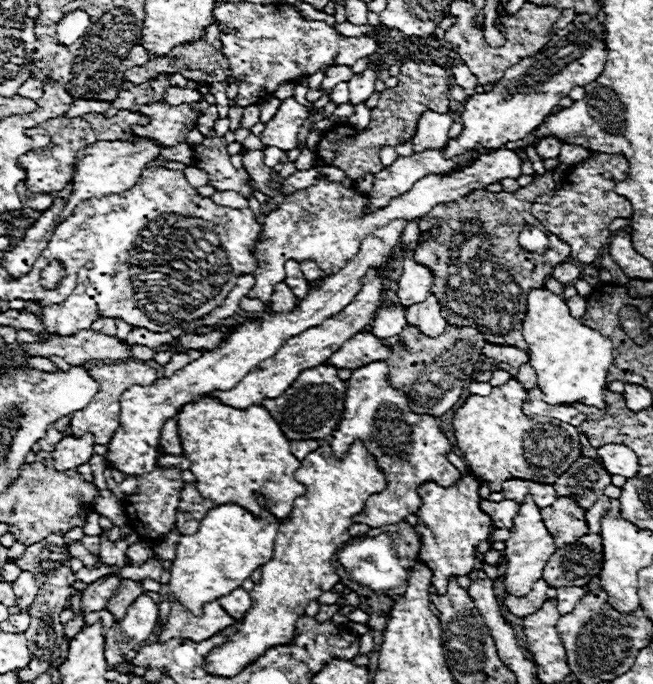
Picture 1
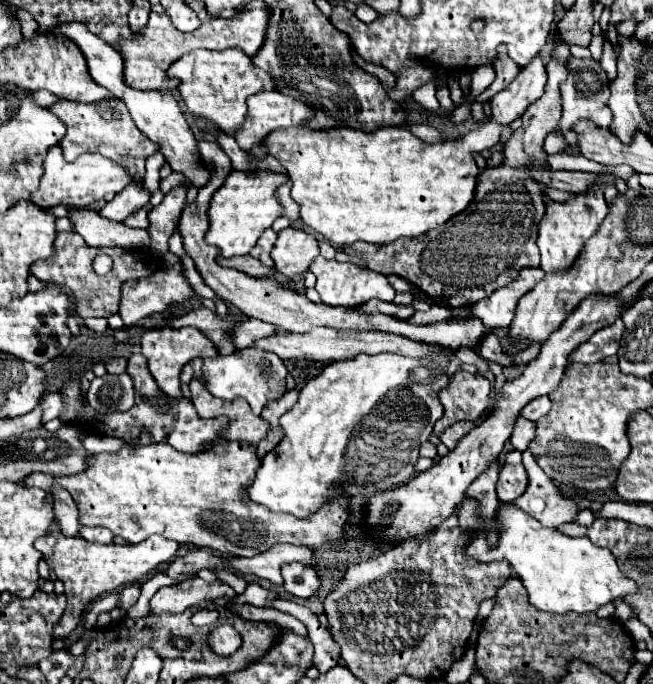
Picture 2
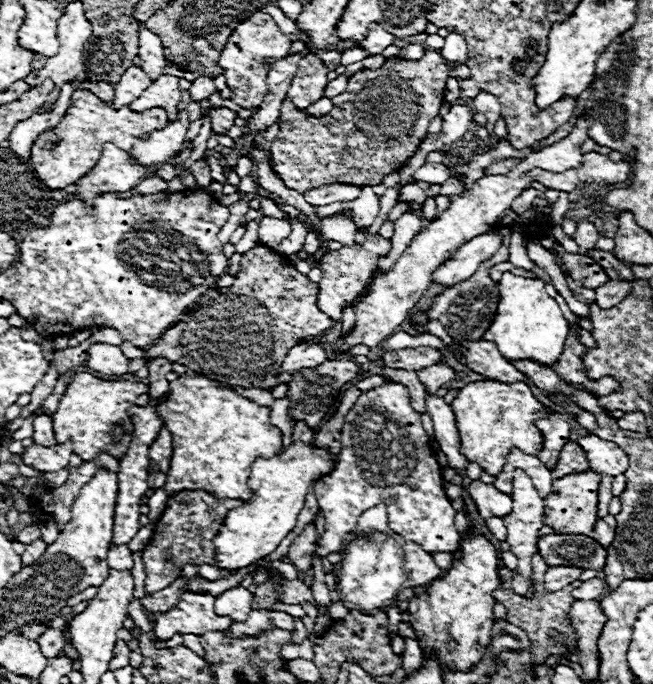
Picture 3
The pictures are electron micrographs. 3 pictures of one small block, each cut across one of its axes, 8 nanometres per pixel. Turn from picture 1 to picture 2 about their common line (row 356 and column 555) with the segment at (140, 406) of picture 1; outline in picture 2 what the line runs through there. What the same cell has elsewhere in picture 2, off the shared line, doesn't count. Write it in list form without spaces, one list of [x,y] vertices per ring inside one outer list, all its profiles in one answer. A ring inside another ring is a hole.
[[[598,188],[598,190],[584,192],[584,194],[576,194],[566,202],[558,202],[558,200],[550,200],[550,198],[546,198],[544,202],[548,204],[548,208],[546,208],[544,220],[540,222],[540,228],[538,228],[538,248],[540,248],[540,256],[542,256],[540,266],[544,272],[566,270],[576,260],[576,256],[582,252],[584,242],[598,230],[600,222],[608,214],[606,200],[604,200],[604,196],[600,196],[600,188]]]

